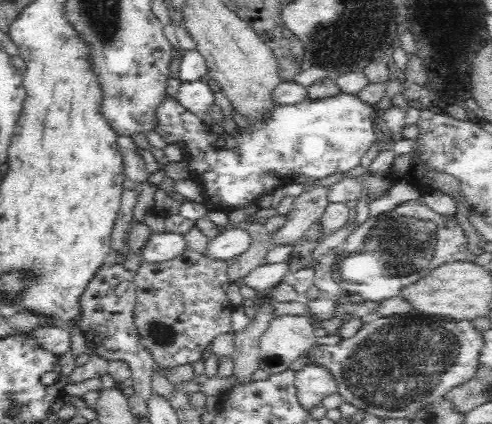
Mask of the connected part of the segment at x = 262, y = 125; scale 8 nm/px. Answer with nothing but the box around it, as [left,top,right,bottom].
[152,81,376,213]

